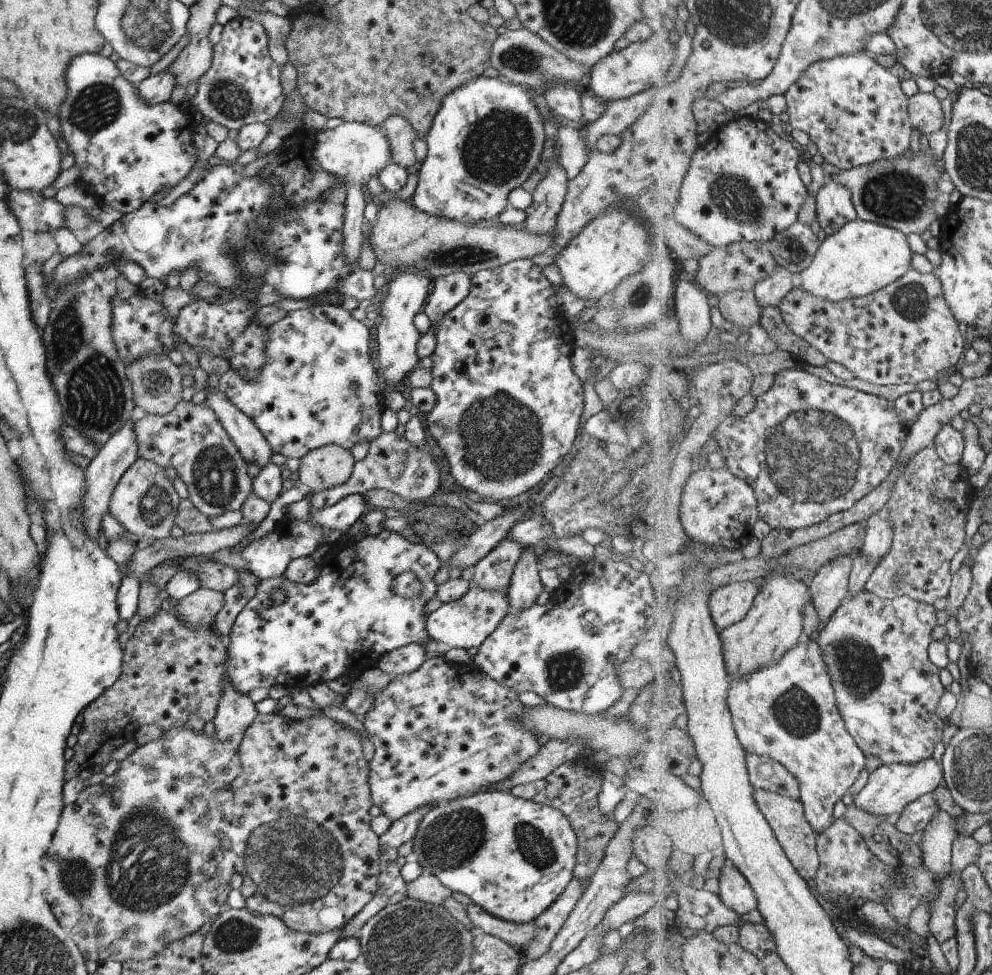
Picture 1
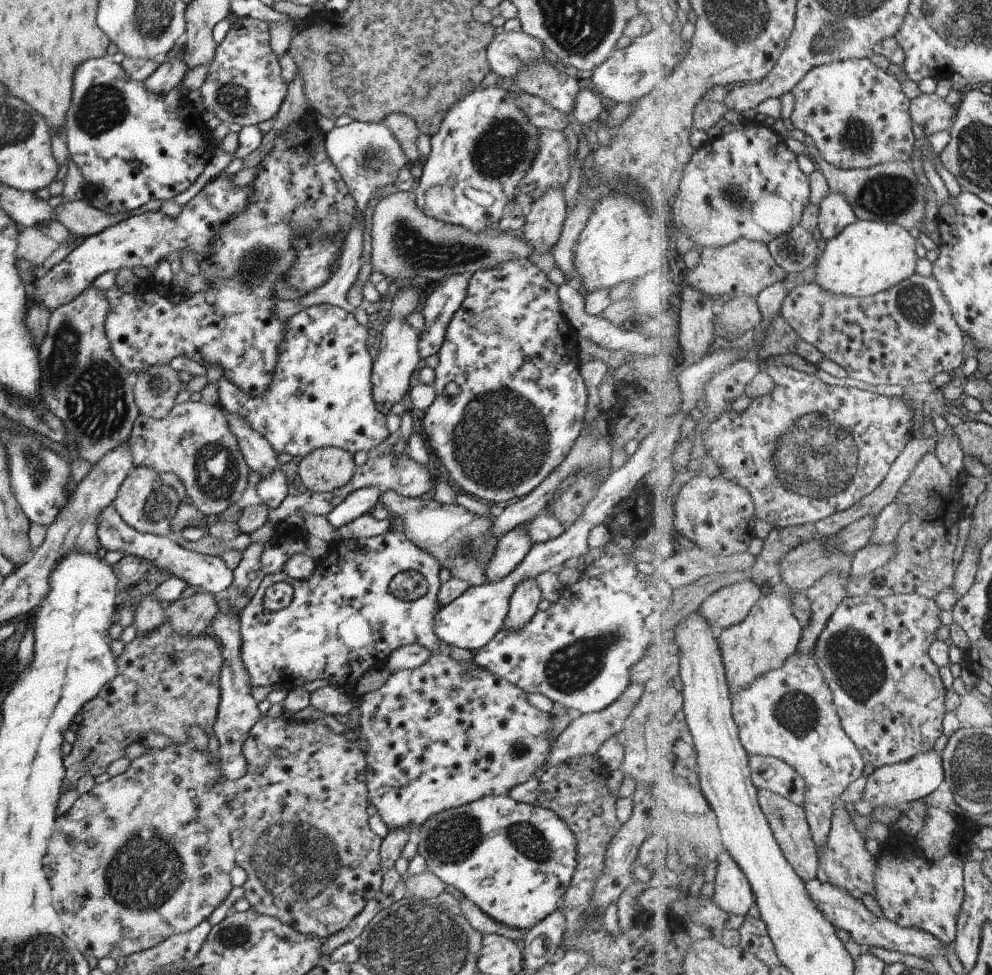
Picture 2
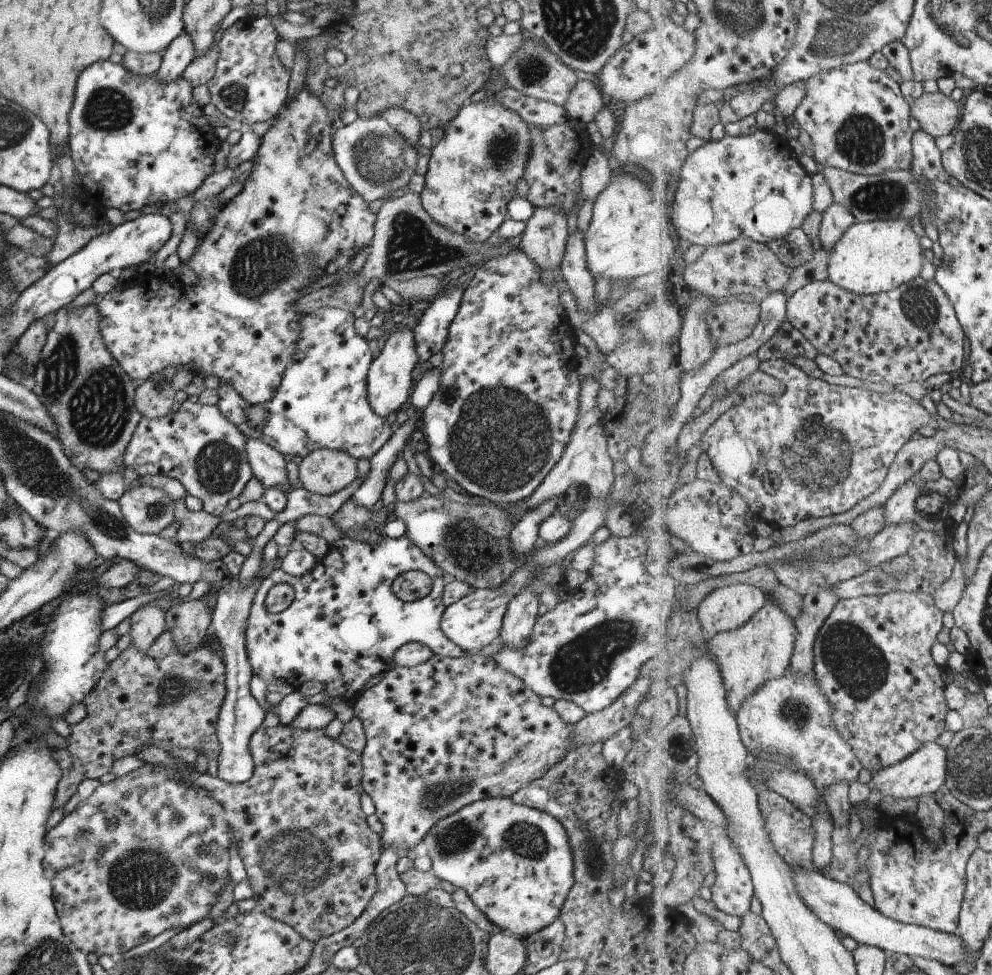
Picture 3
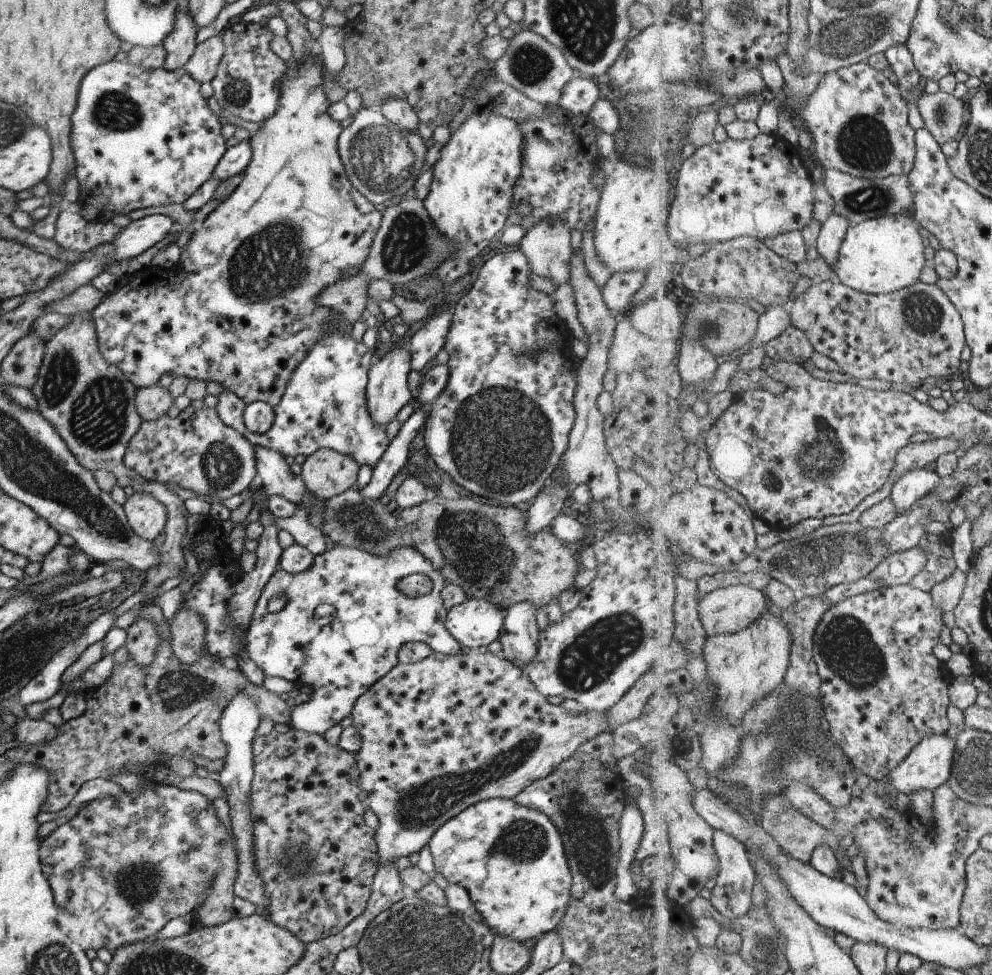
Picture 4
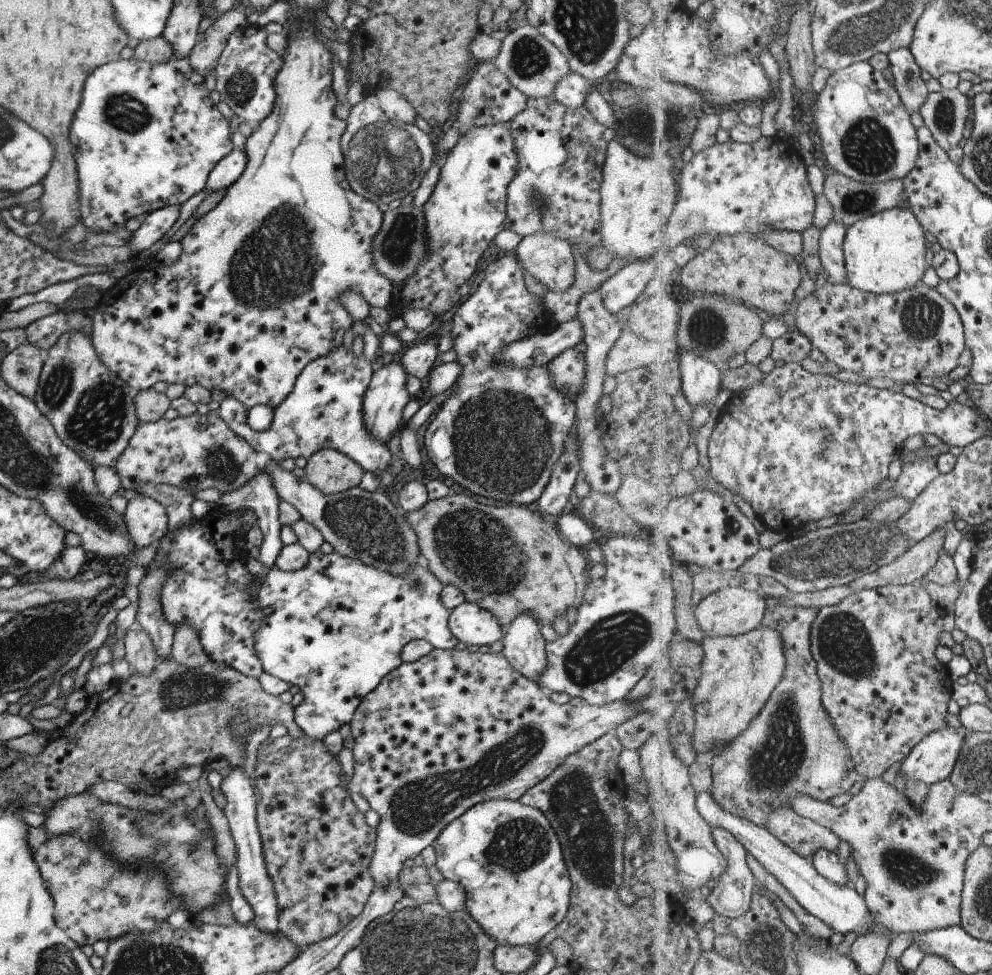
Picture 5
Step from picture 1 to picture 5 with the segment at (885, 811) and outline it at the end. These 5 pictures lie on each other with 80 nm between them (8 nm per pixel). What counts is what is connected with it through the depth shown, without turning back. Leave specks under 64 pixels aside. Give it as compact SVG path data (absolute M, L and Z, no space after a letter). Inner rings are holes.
M951 726L932 732L927 735L911 754L902 762L901 773L907 781L920 780L931 786L932 784L949 779L954 771L955 765L962 754L962 748L966 744L966 736L957 732Z

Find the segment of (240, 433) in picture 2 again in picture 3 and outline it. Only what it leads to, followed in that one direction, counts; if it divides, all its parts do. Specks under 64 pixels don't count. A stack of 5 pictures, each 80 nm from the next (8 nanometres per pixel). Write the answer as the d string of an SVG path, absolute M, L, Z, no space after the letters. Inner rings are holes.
M246 438L245 444L247 462L251 467L252 476L259 480L263 488L275 487L287 494L292 488L285 475L286 463L283 455L262 440Z

